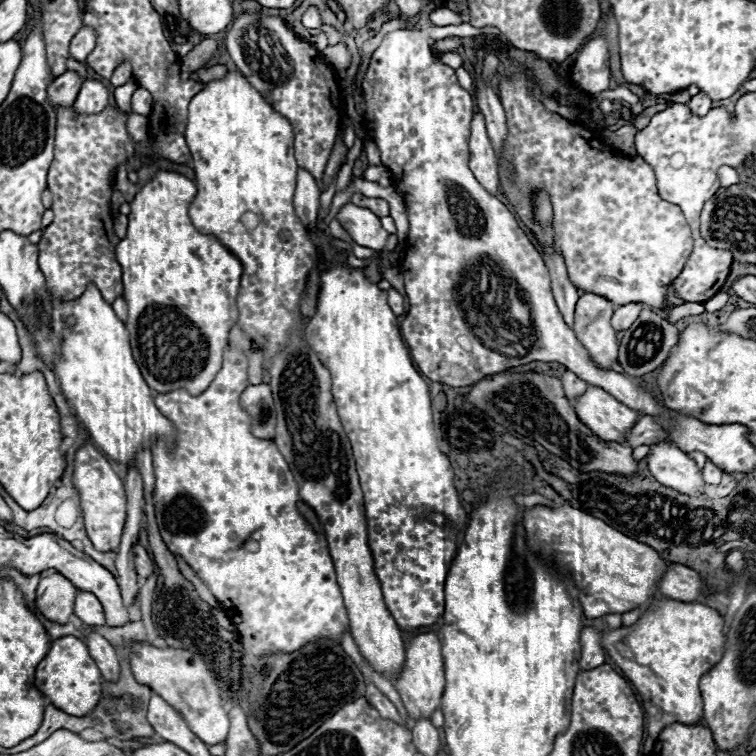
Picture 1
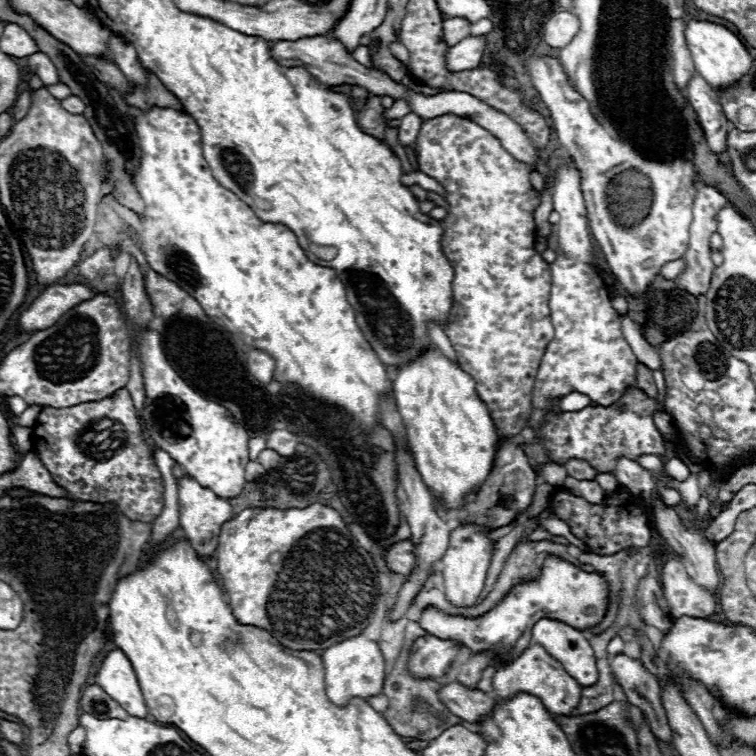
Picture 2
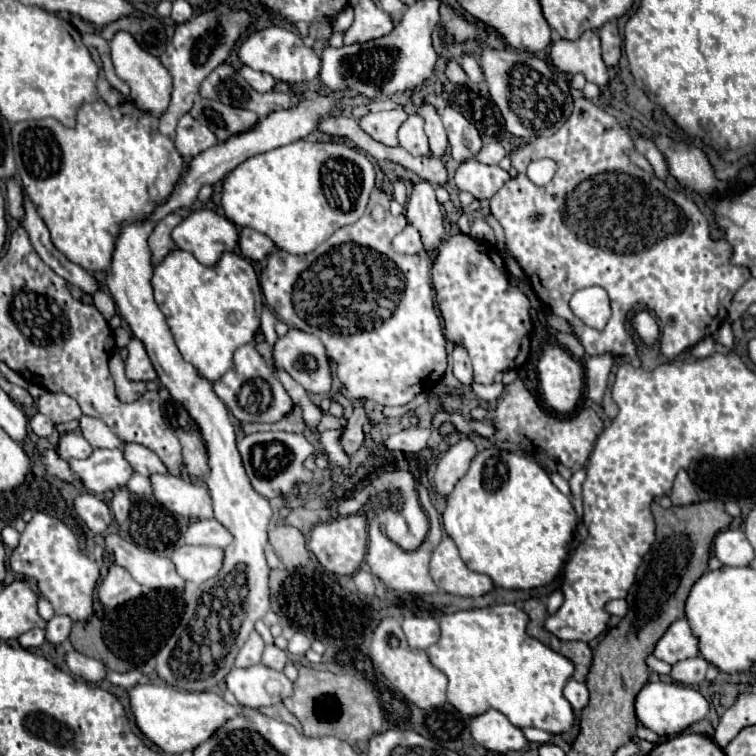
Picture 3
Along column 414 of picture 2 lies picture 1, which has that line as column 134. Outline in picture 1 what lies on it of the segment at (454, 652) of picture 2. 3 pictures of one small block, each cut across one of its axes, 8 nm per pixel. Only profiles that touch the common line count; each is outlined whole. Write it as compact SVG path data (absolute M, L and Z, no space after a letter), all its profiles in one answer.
M132 640L124 642L124 646L132 674L140 684L150 686L158 696L180 710L192 732L196 732L202 742L206 742L208 746L224 744L228 736L228 714L220 706L220 688L216 686L216 678L200 660L200 656L188 650L180 652L174 648L156 648L146 642Z

